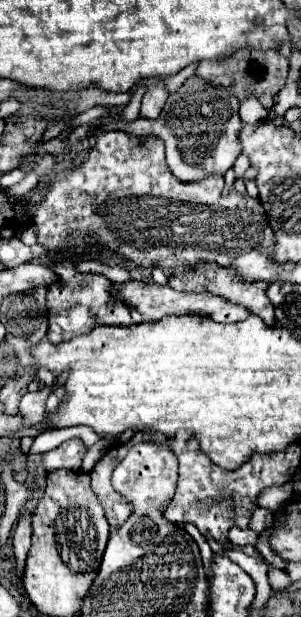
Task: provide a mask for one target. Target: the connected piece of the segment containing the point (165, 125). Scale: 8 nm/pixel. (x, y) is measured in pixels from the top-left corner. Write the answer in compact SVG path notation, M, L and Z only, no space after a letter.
M192 76L184 82L180 90L168 96L162 108L162 114L150 124L144 124L144 120L140 118L134 122L110 122L96 130L124 130L136 136L158 136L166 144L166 162L170 172L180 182L200 182L200 178L206 178L206 176L224 176L232 168L232 164L240 156L240 144L238 144L240 128L242 128L242 120L238 116L238 100L232 94L224 94L222 90Z

